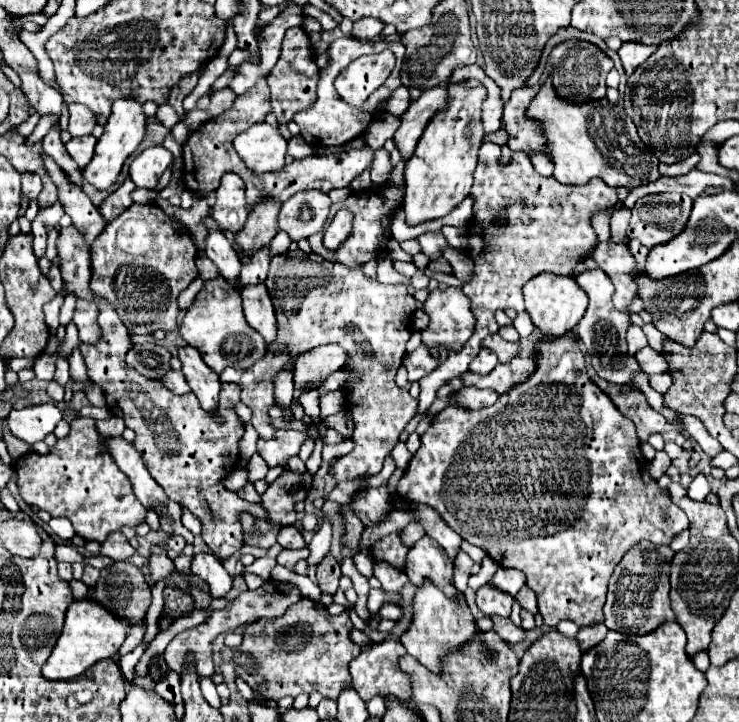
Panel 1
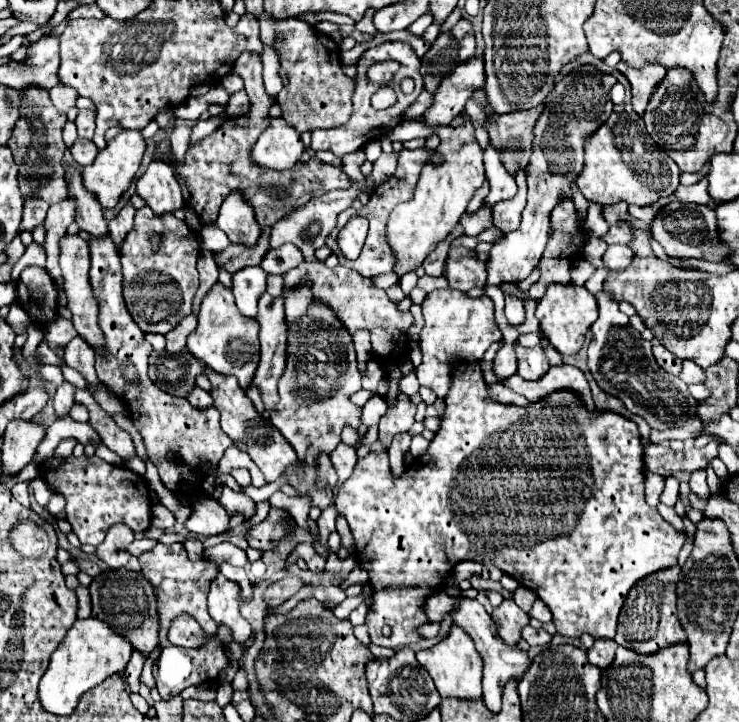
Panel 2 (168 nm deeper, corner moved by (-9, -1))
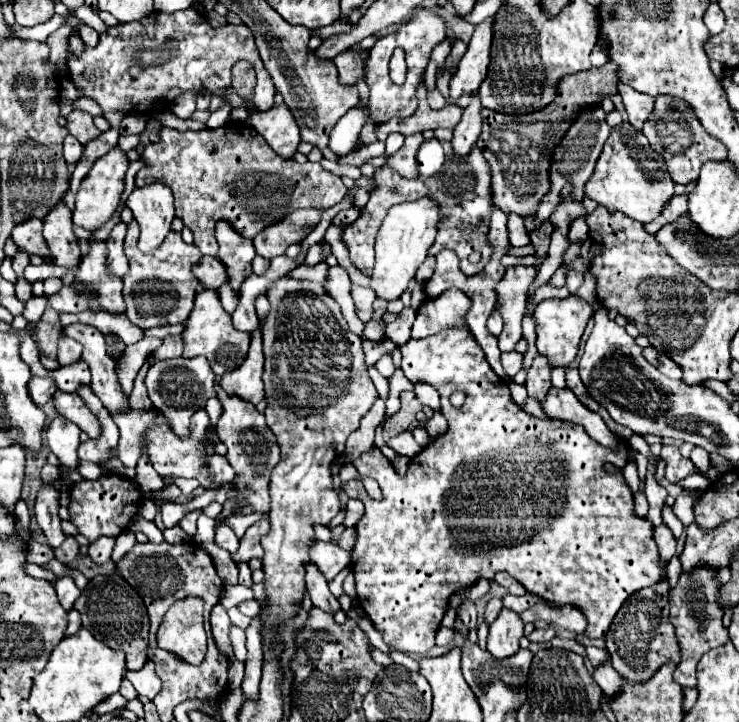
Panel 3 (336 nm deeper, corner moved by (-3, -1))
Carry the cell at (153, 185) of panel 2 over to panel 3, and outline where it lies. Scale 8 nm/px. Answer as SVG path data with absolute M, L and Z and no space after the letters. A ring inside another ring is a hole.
M153 182L143 188L135 188L125 202L133 218L141 226L139 250L151 252L161 246L163 238L171 230L173 220L173 192L163 182Z

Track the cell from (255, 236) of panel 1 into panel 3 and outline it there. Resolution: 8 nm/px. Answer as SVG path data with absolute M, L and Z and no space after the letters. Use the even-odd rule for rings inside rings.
M203 256L195 264L195 276L203 284L203 288L213 288L213 290L217 290L221 284L225 284L229 280L227 268L223 266L223 262L213 256Z

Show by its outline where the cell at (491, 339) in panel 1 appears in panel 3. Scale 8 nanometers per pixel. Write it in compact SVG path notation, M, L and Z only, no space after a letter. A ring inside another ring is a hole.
M537 354L531 368L527 370L525 388L531 398L539 400L539 398L543 398L543 394L547 394L549 386L551 386L551 366L549 366L547 358L543 358L543 354Z

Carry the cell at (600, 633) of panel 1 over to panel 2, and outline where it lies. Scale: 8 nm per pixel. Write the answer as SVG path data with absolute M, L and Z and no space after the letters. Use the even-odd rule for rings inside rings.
M595 640L595 646L587 652L589 662L605 670L605 666L611 666L611 660L615 656L617 642L615 640Z

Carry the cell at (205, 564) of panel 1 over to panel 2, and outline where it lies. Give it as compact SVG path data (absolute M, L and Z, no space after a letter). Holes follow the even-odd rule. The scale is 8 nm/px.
M219 576L209 590L209 614L217 626L227 626L233 642L243 644L251 636L251 624L239 614L239 586Z

